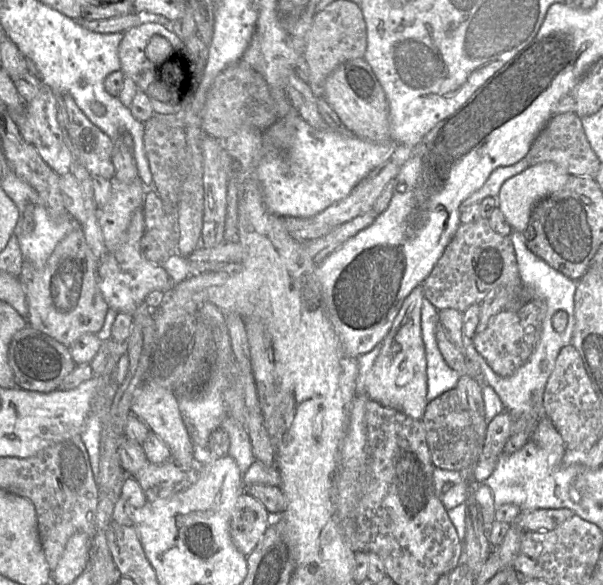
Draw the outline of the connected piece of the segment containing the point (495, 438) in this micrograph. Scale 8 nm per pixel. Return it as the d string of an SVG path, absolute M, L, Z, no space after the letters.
M503 411L496 415L487 426L480 455L473 467L473 479L482 483L494 471L498 459L511 433L511 417Z

